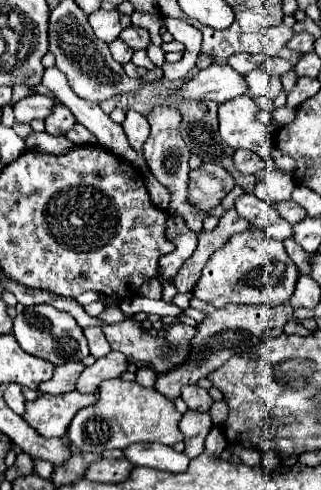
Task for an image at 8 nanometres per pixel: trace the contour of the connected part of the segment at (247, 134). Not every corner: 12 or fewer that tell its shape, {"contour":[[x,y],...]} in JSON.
{"contour":[[240,95],[218,107],[220,137],[272,161],[258,105]]}

